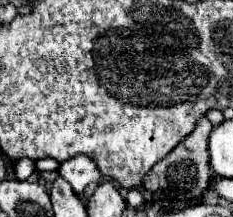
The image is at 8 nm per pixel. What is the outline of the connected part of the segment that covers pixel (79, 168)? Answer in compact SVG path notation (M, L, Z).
M82 154L60 164L58 172L60 172L62 178L66 178L66 182L72 186L72 190L78 196L82 196L82 192L88 184L102 180L100 172L96 170L96 164L88 156L82 156Z

